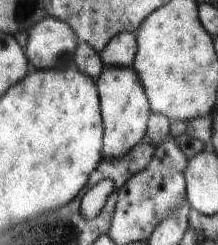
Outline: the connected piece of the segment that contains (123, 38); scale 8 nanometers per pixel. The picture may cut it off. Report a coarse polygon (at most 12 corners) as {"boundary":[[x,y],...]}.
{"boundary":[[136,32],[119,33],[100,52],[105,67],[132,68]]}

